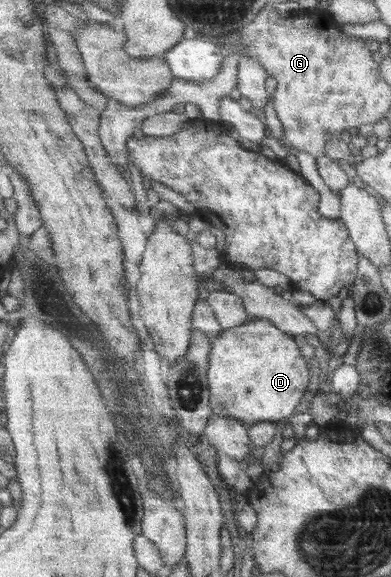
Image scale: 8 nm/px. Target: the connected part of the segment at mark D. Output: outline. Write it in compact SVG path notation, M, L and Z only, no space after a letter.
M253 318L246 324L223 330L211 341L208 378L211 392L210 402L214 413L240 419L248 427L260 421L283 425L297 413L296 408L306 388L310 386L310 370L308 370L309 360L302 356L302 350L294 342L292 335L269 320Z

